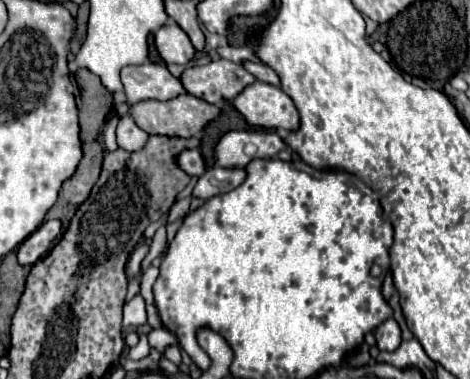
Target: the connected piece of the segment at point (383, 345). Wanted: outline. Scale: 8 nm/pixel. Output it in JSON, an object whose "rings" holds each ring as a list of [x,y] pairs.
{"rings":[[[387,319],[383,321],[377,329],[375,329],[375,339],[377,339],[377,347],[381,351],[395,351],[401,343],[401,329],[397,325],[395,319]]]}

